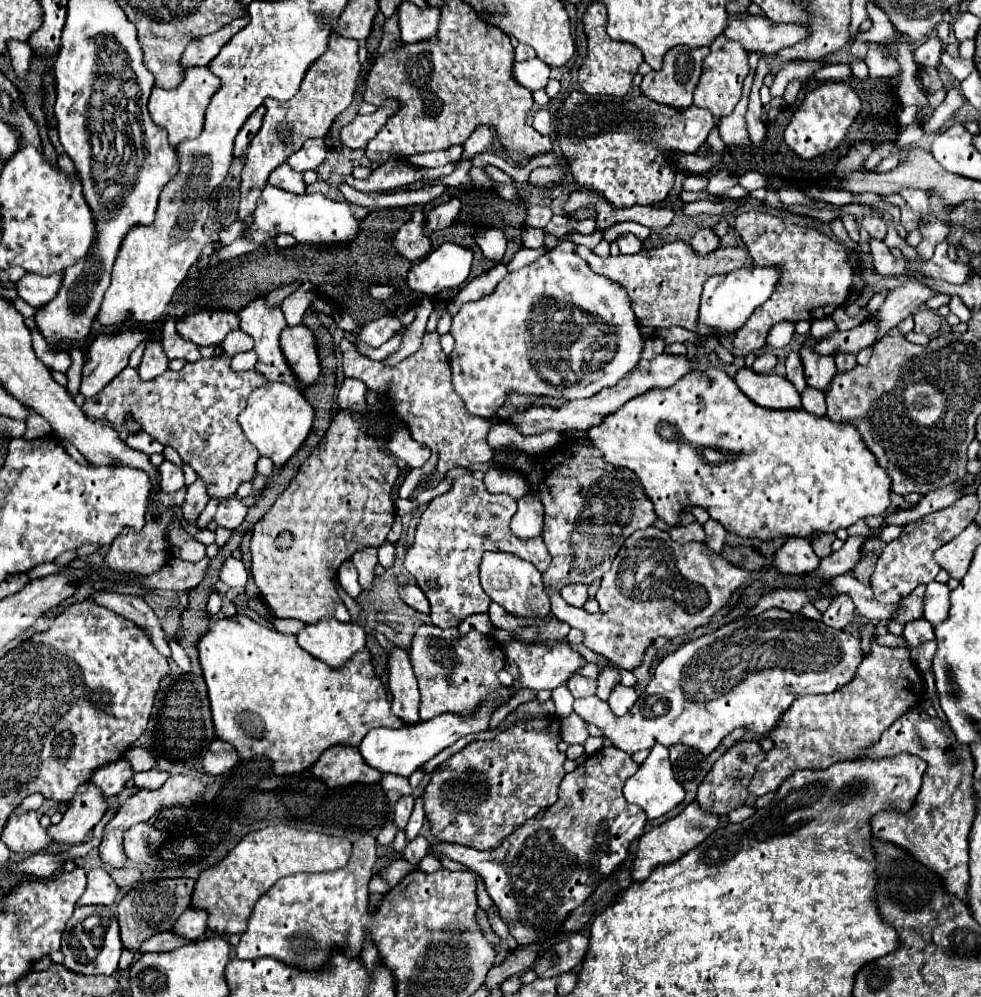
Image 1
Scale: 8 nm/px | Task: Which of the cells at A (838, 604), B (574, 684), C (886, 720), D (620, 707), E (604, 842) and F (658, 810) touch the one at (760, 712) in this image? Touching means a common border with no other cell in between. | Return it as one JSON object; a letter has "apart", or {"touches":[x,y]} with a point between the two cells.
{"A":{"touches":[830,626]},"B":{"touches":[585,696]},"C":{"touches":[815,693]},"D":{"touches":[627,711]},"E":{"touches":[621,749]},"F":{"touches":[659,744]}}

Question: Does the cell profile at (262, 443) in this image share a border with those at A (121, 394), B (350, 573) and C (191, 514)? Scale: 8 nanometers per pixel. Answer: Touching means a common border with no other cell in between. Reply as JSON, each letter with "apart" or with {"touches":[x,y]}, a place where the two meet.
{"A":{"touches":[239,423]},"B":"apart","C":"apart"}

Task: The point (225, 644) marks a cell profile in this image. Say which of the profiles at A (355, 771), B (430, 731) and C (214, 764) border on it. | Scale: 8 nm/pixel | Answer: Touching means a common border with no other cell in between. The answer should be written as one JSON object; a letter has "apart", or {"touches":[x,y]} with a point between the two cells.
{"A":{"touches":[333,746]},"B":{"touches":[376,728]},"C":{"touches":[230,744]}}

